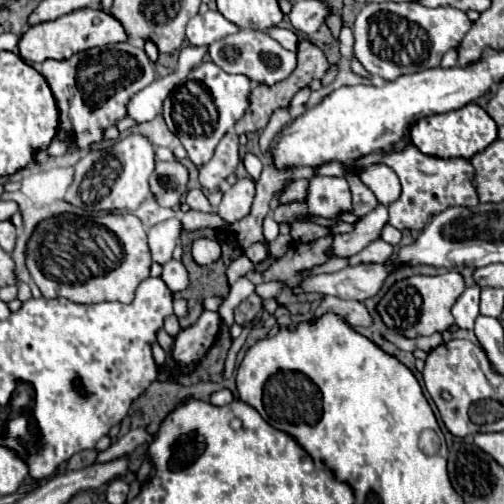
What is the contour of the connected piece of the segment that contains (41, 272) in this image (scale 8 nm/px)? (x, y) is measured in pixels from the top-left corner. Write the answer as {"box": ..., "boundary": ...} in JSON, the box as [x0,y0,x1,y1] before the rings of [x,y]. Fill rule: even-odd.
{"box":[25,213,151,303],"boundary":[[[73,213],[43,219],[27,241],[25,257],[31,279],[43,297],[65,297],[75,303],[131,303],[137,285],[149,277],[151,267],[145,227],[131,213],[107,213],[91,217],[91,221]]]}

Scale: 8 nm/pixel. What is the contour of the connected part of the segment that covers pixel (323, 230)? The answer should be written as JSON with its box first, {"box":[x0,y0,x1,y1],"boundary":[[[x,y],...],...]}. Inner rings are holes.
{"box":[291,222,331,243],"boundary":[[[294,222],[291,224],[291,236],[294,241],[301,241],[307,243],[315,241],[319,237],[323,237],[331,233],[327,227],[320,226],[311,222]]]}

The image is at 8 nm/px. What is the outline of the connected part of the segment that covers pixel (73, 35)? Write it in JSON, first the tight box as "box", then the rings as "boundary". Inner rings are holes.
{"box":[19,9,125,63],"boundary":[[[77,9],[55,21],[29,27],[19,41],[19,51],[25,61],[43,63],[45,59],[69,59],[79,51],[85,51],[91,47],[103,47],[119,41],[125,41],[125,31],[121,23],[117,23],[117,19],[113,19],[109,13],[101,9]]]}

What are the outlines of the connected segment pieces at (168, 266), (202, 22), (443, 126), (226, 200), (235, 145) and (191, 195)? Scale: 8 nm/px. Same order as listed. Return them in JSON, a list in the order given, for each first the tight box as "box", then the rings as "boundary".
[{"box":[161,261,189,293],"boundary":[[[167,261],[163,265],[163,273],[161,273],[161,279],[165,281],[165,285],[173,291],[173,293],[179,293],[187,287],[189,279],[187,279],[187,269],[183,267],[181,261]]]},{"box":[187,11,239,47],"boundary":[[[207,11],[207,13],[197,13],[189,23],[187,23],[187,39],[191,45],[201,47],[201,45],[211,45],[217,39],[223,39],[225,35],[231,35],[233,31],[239,31],[237,25],[227,21],[219,11]]]},{"box":[409,103,497,159],"boundary":[[[469,103],[457,111],[419,119],[413,125],[409,137],[413,145],[425,155],[433,155],[441,159],[451,159],[451,157],[471,159],[475,153],[483,151],[487,145],[491,145],[497,139],[497,125],[483,107],[479,107],[477,103]]]},{"box":[217,179,255,223],"boundary":[[[241,179],[235,185],[231,185],[229,189],[225,189],[223,201],[221,201],[217,213],[225,221],[235,223],[237,219],[243,219],[249,213],[253,197],[255,197],[255,183],[253,183],[253,179]]]},{"box":[199,131,241,191],"boundary":[[[229,131],[217,145],[213,159],[199,169],[199,183],[209,191],[217,191],[227,183],[227,177],[235,173],[241,163],[239,137]]]},{"box":[187,189,213,211],"boundary":[[[189,189],[187,191],[187,205],[191,209],[197,209],[197,211],[213,211],[213,207],[207,203],[201,189]]]}]

